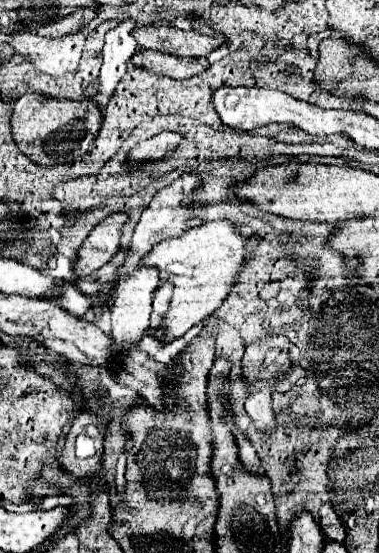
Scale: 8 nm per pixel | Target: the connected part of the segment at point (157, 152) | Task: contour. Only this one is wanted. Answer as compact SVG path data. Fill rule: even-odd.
M162 132L150 140L144 140L140 144L136 144L130 154L128 154L128 162L130 168L136 168L142 162L150 162L150 160L160 160L164 158L170 150L174 150L180 144L180 134L174 132Z

